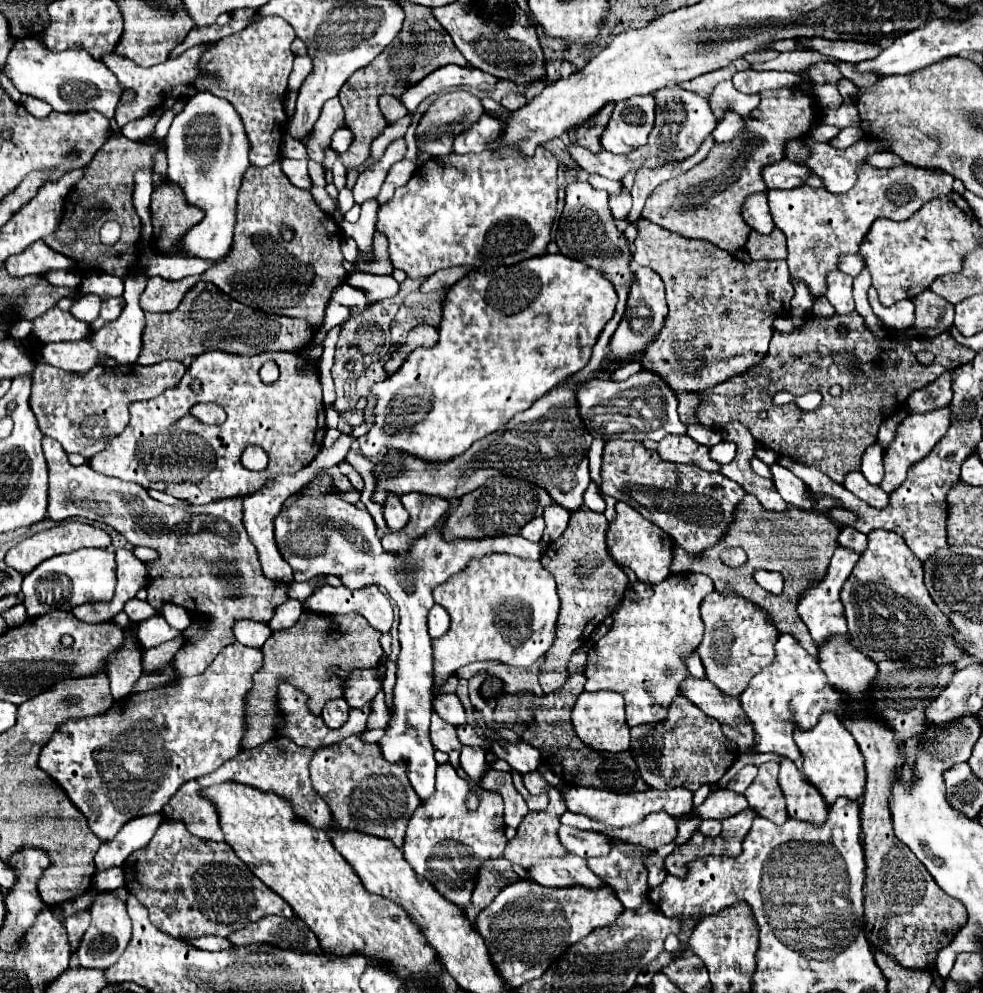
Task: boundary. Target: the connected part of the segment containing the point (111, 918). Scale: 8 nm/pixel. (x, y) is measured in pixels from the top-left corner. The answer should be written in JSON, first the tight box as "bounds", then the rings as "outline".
{"bounds":[77,896,131,970],"outline":[[[111,896],[99,898],[91,908],[91,926],[83,934],[81,946],[77,950],[79,964],[83,968],[101,968],[101,970],[105,970],[111,964],[115,964],[115,960],[121,958],[121,954],[125,952],[129,940],[131,940],[131,918],[127,916],[125,904],[121,900],[111,898]]]}

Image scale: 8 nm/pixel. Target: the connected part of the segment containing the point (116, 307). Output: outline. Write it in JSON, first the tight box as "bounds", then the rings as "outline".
{"bounds":[91,298,125,330],"outline":[[[109,298],[109,300],[103,300],[103,304],[101,304],[101,316],[91,324],[91,328],[93,328],[93,330],[99,330],[105,322],[115,320],[115,318],[121,314],[123,306],[125,306],[125,300],[123,300],[123,298]]]}

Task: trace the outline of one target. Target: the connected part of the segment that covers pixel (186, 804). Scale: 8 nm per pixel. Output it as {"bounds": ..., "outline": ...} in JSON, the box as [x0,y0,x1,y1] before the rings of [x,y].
{"bounds":[163,782,223,840],"outline":[[[187,782],[181,786],[173,800],[163,808],[163,814],[171,820],[179,820],[187,824],[187,830],[193,836],[201,836],[203,840],[223,840],[223,832],[219,828],[219,818],[209,800],[203,800],[197,794],[197,788],[193,782]]]}

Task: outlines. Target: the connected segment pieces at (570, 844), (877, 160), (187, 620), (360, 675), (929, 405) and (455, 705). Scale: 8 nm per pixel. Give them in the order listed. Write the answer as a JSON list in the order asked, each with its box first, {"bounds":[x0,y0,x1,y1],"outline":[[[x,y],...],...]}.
[{"bounds":[557,826,611,858],"outline":[[[561,826],[557,834],[559,834],[559,840],[565,844],[565,848],[581,858],[607,856],[611,852],[611,838],[603,832]]]},{"bounds":[869,152,905,168],"outline":[[[879,152],[869,158],[869,164],[877,166],[877,168],[893,168],[893,166],[903,166],[905,162],[901,156],[895,156],[891,152]]]},{"bounds":[162,603,191,631],"outline":[[[172,603],[164,604],[162,616],[170,626],[180,631],[185,630],[191,623],[190,613],[185,608]]]},{"bounds":[345,668,381,708],"outline":[[[371,668],[369,670],[353,670],[345,672],[345,678],[349,678],[345,688],[345,700],[351,708],[363,708],[369,700],[375,698],[381,684],[371,684]]]},{"bounds":[907,372,951,412],"outline":[[[951,372],[939,376],[927,388],[921,388],[911,394],[907,400],[913,412],[933,412],[937,408],[945,408],[951,402]]]},{"bounds":[433,694,467,726],"outline":[[[441,694],[441,696],[433,698],[433,708],[445,722],[449,722],[453,726],[467,724],[467,716],[465,716],[463,706],[459,704],[457,694]]]}]

